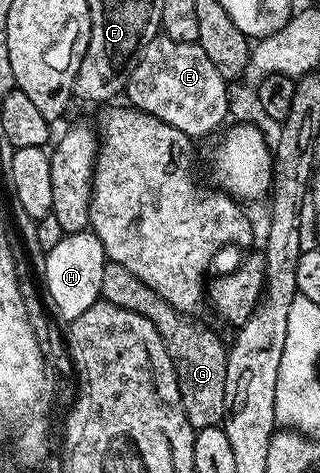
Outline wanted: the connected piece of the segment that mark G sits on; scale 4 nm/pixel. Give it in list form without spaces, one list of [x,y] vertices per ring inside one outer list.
[[[109,261],[103,267],[101,297],[115,303],[117,307],[127,307],[127,311],[135,311],[143,315],[143,319],[151,319],[151,323],[155,323],[155,331],[159,331],[175,363],[183,411],[189,422],[193,424],[194,430],[221,425],[225,419],[229,358],[226,342],[221,342],[211,330],[196,325],[193,319],[180,313],[171,303],[167,303],[167,299],[159,295],[159,291],[151,291],[151,287],[143,283],[143,279],[131,275],[127,267],[119,267],[119,263],[114,261]]]

